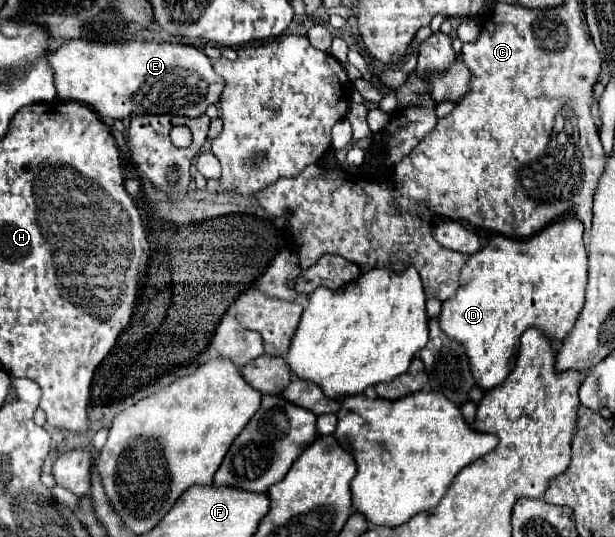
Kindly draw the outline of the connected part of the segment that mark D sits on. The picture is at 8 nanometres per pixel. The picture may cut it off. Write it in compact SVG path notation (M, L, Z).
M567 214L527 240L491 236L479 252L469 256L465 268L461 270L461 286L457 296L443 302L439 320L443 332L463 344L469 356L471 372L475 374L475 380L481 388L489 390L509 376L517 360L519 338L529 326L541 328L553 342L561 342L571 332L583 308L583 294L587 284L587 250L583 232L583 222L577 216Z

